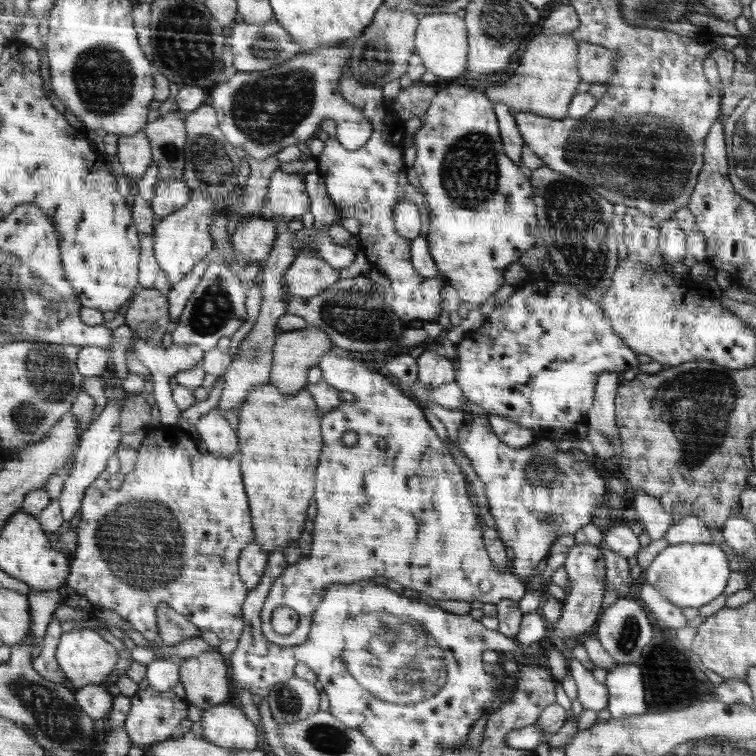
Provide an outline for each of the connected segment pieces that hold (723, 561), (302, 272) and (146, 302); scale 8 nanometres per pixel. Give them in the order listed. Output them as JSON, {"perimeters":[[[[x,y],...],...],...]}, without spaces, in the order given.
{"perimeters":[[[[713,543],[669,545],[656,555],[645,571],[647,583],[668,597],[672,604],[680,608],[688,606],[698,609],[725,592],[734,572],[725,550]]],[[[308,248],[295,254],[282,280],[289,296],[308,299],[322,294],[329,286],[338,282],[339,271]]],[[[140,288],[124,313],[125,323],[141,339],[160,345],[164,334],[172,325],[168,308],[170,301],[162,291]]]]}

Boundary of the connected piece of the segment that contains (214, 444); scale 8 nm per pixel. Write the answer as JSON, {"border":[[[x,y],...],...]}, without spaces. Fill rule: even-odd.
{"border":[[[218,408],[211,409],[195,423],[200,443],[212,455],[218,458],[230,458],[238,455],[240,440],[237,432],[230,428],[223,413]]]}

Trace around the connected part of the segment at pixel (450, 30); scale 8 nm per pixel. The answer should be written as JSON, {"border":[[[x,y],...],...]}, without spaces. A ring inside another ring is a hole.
{"border":[[[453,14],[424,15],[417,27],[417,51],[428,72],[440,79],[450,80],[460,76],[468,64],[469,35],[465,20]]]}

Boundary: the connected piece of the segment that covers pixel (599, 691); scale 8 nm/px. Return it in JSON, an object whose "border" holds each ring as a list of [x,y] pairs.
{"border":[[[571,652],[570,665],[571,675],[577,686],[577,699],[582,704],[584,711],[600,713],[608,706],[609,692],[604,684],[596,681],[592,671],[586,669]]]}

